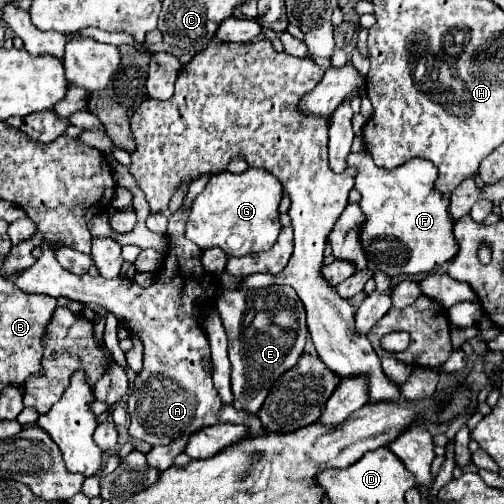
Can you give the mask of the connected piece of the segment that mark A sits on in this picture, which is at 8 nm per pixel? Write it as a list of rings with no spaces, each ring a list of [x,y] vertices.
[[[181,207],[171,219],[167,229],[169,255],[161,271],[155,277],[155,283],[147,289],[139,287],[129,279],[107,281],[103,277],[75,275],[63,269],[51,247],[43,249],[43,255],[27,269],[5,277],[25,293],[45,293],[51,297],[69,297],[79,303],[95,303],[117,315],[119,321],[139,335],[145,353],[143,353],[143,371],[137,375],[135,385],[129,391],[127,413],[129,413],[129,435],[145,441],[149,445],[169,445],[179,437],[189,437],[199,427],[235,423],[245,425],[247,437],[263,435],[263,425],[257,415],[241,413],[233,405],[225,405],[219,393],[213,387],[211,371],[207,371],[209,341],[203,329],[197,323],[193,303],[211,303],[215,297],[215,277],[209,277],[201,269],[201,253],[195,243],[191,243],[183,231],[187,221],[187,209]]]

